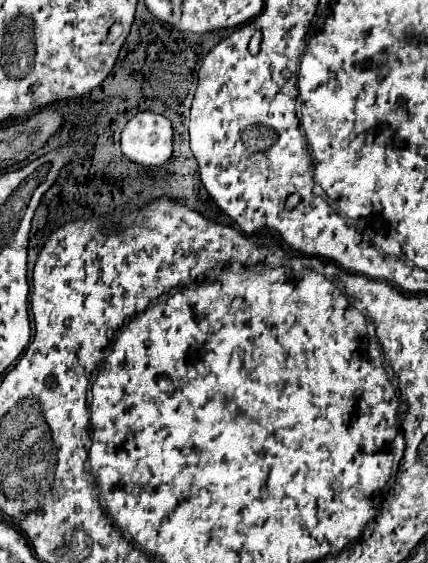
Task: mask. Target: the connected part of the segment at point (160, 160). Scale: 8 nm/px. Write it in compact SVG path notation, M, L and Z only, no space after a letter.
M138 113L122 131L122 153L140 165L164 165L172 155L174 131L164 115Z

